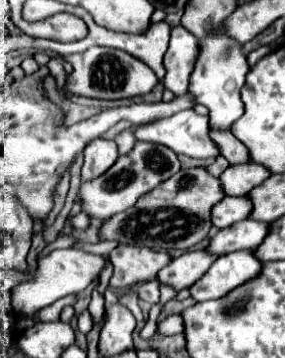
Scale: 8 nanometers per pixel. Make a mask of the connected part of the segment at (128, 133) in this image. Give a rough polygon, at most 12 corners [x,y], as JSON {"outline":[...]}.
{"outline":[[134,125],[116,137],[122,155],[132,149]]}

